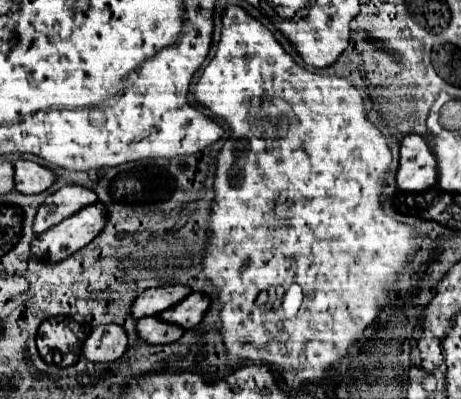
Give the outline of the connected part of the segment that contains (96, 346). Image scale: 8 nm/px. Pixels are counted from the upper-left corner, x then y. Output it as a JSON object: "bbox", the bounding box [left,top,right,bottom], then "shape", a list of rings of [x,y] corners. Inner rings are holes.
{"bbox":[84,325,128,361],"shape":[[[100,325],[94,329],[94,333],[88,337],[84,345],[84,355],[88,361],[116,361],[124,355],[128,347],[128,337],[124,327],[120,325]]]}

